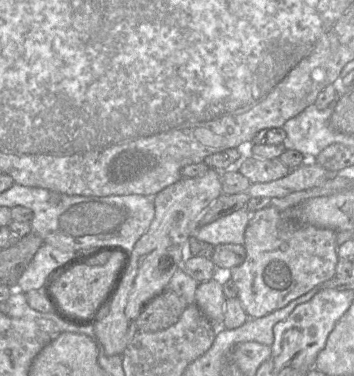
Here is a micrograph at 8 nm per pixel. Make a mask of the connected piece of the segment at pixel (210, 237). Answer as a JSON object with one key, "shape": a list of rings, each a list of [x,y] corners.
{"shape":[[[245,208],[237,210],[196,228],[192,236],[213,246],[229,243],[244,245],[245,230],[251,215],[252,213]]]}

